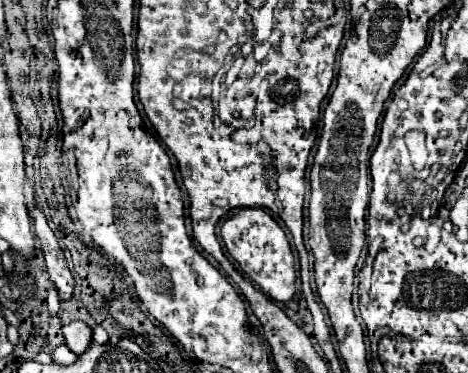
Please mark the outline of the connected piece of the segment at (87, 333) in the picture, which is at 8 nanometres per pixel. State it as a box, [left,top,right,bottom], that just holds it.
[63,321,93,355]

